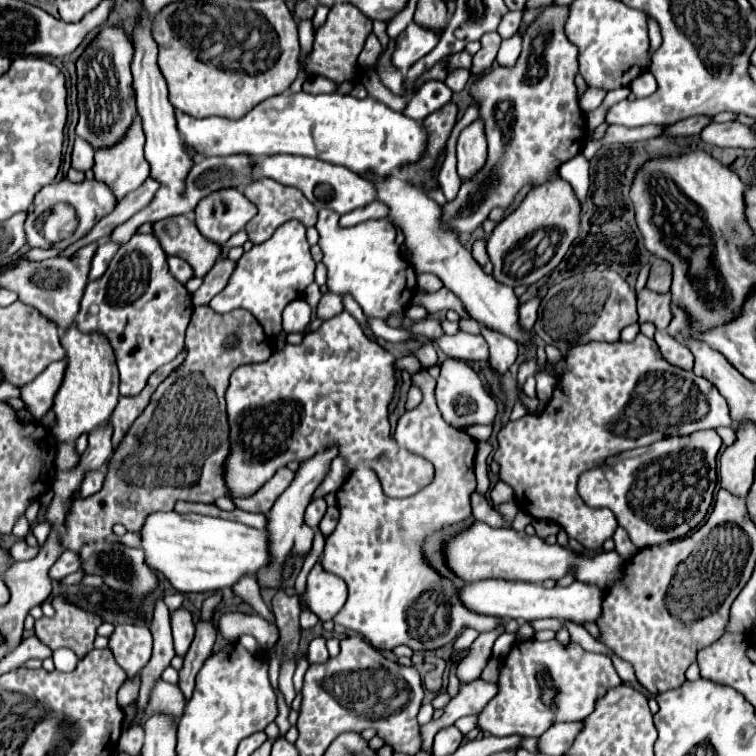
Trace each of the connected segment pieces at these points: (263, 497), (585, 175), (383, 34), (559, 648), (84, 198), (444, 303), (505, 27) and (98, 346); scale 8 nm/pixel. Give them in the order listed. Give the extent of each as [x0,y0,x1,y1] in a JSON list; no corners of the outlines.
[[232,468,294,514],[560,154,590,206],[373,20,389,56],[478,638,622,738],[26,178,118,248],[412,288,468,318],[498,12,522,38],[52,326,118,442]]

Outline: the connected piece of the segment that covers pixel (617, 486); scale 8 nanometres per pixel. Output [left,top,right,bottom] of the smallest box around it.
[578,430,722,548]

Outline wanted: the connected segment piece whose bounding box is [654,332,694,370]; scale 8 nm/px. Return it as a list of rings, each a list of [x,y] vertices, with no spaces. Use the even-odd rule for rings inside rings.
[[[656,332],[654,340],[656,340],[656,344],[658,344],[658,348],[660,348],[666,362],[670,362],[672,366],[684,368],[684,370],[692,370],[694,356],[684,344],[676,342],[668,332]]]

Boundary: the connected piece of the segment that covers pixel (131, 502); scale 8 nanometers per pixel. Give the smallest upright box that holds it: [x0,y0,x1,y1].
[62,306,272,550]

